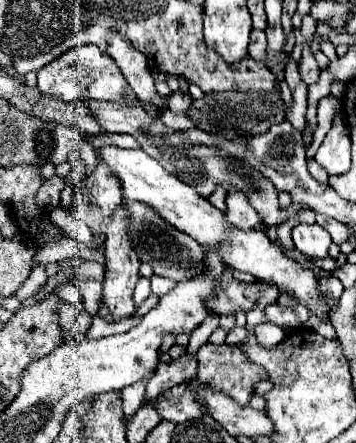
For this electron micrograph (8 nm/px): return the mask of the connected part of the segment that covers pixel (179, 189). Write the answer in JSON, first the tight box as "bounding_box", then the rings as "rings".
{"bounding_box":[96,145,338,321],"rings":[[[106,145],[96,149],[96,155],[122,179],[124,197],[138,199],[156,209],[170,225],[178,231],[196,239],[204,249],[218,249],[222,261],[232,269],[252,273],[258,281],[275,284],[280,293],[289,292],[298,303],[306,305],[320,321],[330,321],[332,311],[338,309],[338,301],[332,297],[322,297],[318,291],[318,277],[307,267],[290,259],[282,249],[278,249],[264,231],[248,233],[226,223],[222,211],[218,211],[208,199],[202,199],[194,187],[182,183],[178,177],[170,175],[156,159],[146,155],[142,149],[120,149],[116,145]]]}

